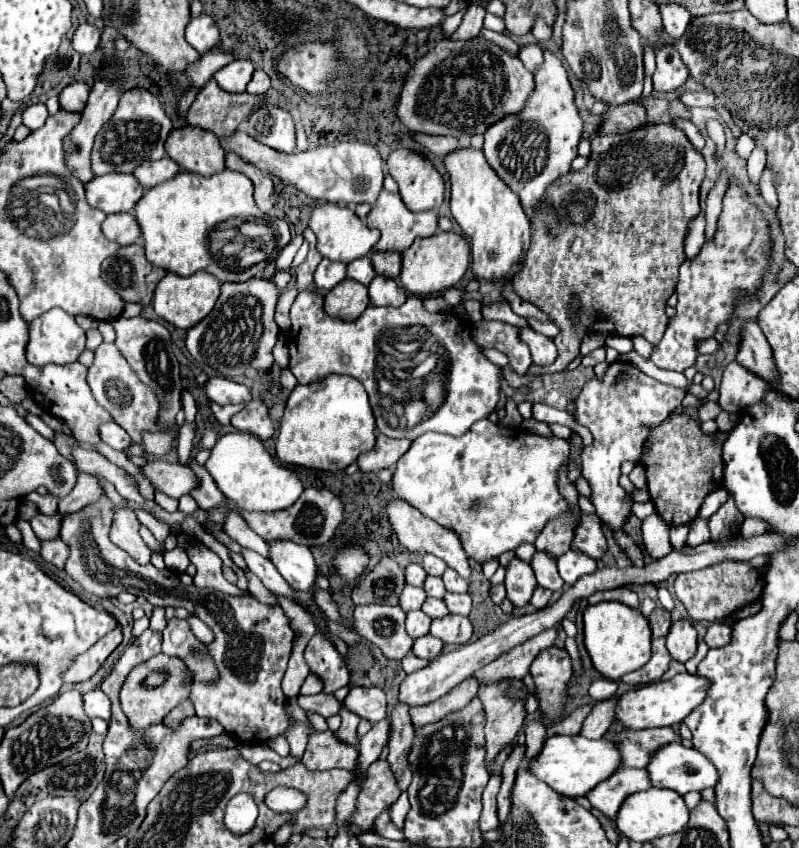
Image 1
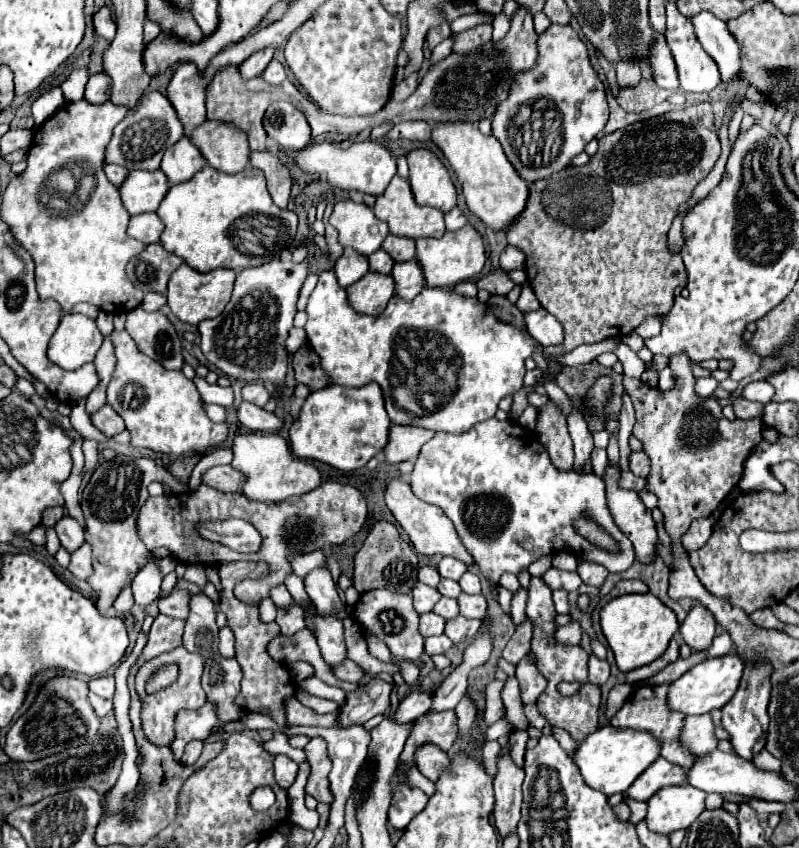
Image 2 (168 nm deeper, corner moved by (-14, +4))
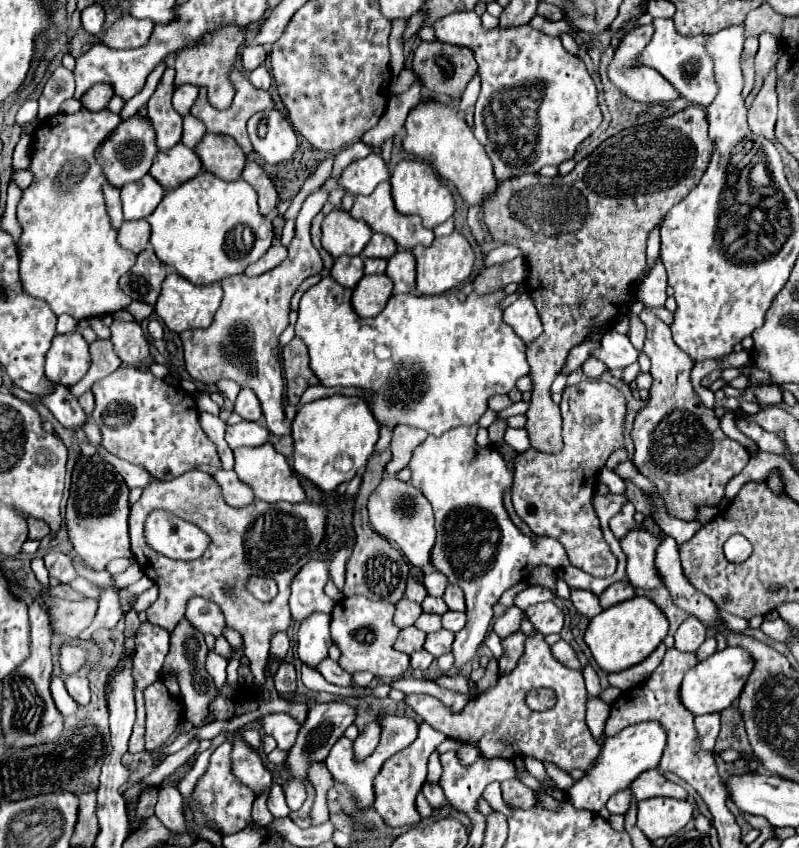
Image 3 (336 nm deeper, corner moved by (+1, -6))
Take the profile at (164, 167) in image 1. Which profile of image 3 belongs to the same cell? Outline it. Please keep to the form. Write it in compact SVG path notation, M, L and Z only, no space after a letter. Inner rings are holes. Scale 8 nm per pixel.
M175 144L169 150L157 152L149 174L165 190L175 190L179 184L195 178L201 172L201 162L199 166L197 162L199 158L193 148L187 148L185 144Z

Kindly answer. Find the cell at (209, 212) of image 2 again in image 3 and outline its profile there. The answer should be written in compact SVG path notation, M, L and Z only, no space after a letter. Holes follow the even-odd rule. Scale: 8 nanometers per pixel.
M203 172L203 180L195 176L167 192L147 222L151 224L151 246L157 258L193 284L219 282L227 276L241 274L249 264L257 262L273 242L273 224L259 214L255 190L241 178L225 182L209 172ZM237 226L251 228L255 236L253 248L247 252L227 252L227 234Z

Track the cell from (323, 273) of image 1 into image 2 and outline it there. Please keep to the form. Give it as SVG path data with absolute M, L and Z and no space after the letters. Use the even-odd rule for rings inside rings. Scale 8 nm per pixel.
M346 248L344 254L336 260L336 266L334 266L338 284L340 284L342 288L348 288L348 286L352 286L354 282L358 282L368 270L370 270L370 266L368 266L368 256L360 254L360 252L352 250L352 248Z

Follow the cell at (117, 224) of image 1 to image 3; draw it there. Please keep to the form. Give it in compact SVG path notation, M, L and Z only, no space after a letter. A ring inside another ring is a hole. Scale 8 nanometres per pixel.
M135 220L135 222L123 222L119 228L119 236L117 236L117 244L133 254L139 254L145 250L145 246L149 244L149 236L151 236L151 228L147 224L147 220Z

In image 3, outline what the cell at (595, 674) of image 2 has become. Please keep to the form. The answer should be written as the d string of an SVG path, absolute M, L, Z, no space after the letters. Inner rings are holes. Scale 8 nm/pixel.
M589 696L587 698L587 726L595 738L603 736L603 726L605 726L607 716L609 716L609 706L601 702L599 698Z

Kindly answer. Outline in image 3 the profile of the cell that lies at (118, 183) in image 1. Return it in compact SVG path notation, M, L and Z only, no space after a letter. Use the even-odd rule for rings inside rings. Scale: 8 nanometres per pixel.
M143 176L137 182L125 184L121 188L121 202L123 202L123 218L125 220L141 220L147 218L157 204L161 202L165 190L153 180L153 176Z

